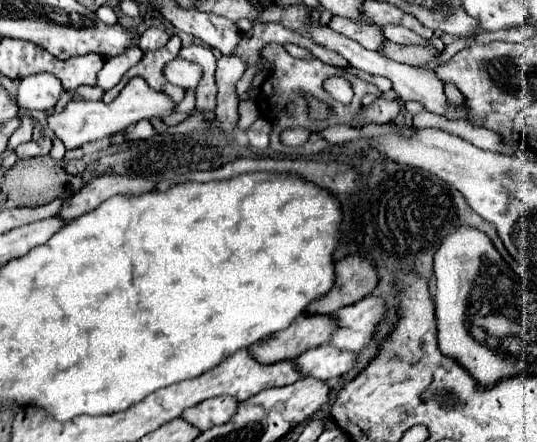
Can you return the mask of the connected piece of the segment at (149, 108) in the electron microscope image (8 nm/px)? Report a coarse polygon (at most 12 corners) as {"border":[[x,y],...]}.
{"border":[[133,77],[113,103],[75,101],[49,111],[49,129],[77,149],[141,119],[173,101]]}

